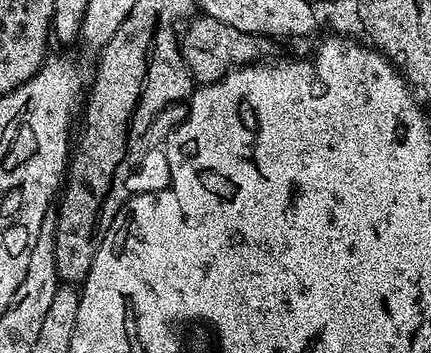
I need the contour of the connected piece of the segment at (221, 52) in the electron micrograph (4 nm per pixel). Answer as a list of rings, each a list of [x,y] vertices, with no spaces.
[[[207,16],[193,17],[179,35],[179,54],[184,58],[193,79],[200,84],[217,82],[233,68],[259,63],[256,62],[259,58],[267,59],[272,46],[273,39],[263,34],[238,32],[238,28],[230,28],[230,24],[222,24],[222,20]]]

